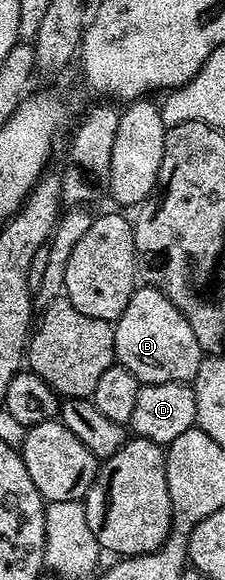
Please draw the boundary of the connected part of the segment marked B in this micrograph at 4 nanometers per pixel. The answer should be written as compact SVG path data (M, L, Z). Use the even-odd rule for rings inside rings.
M136 285L125 312L113 323L115 327L115 356L118 365L129 368L141 384L165 384L166 382L190 383L201 368L205 352L189 328L189 320L156 286Z

